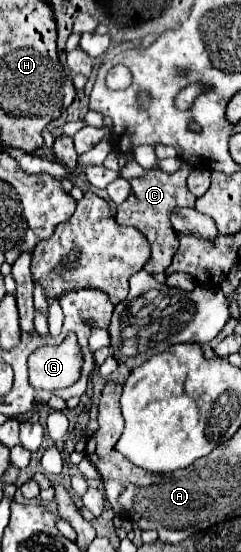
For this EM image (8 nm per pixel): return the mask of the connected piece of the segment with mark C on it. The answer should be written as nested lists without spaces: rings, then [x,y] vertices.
[[[182,162],[182,166],[174,174],[166,174],[162,170],[148,170],[144,176],[130,180],[132,194],[118,206],[116,222],[122,226],[138,228],[150,242],[152,254],[150,254],[150,260],[144,264],[144,270],[150,274],[164,272],[178,250],[178,238],[176,238],[176,232],[172,230],[168,216],[170,216],[170,210],[174,210],[176,206],[194,206],[196,196],[186,186],[186,178],[190,172],[192,172],[192,166],[188,162]]]

